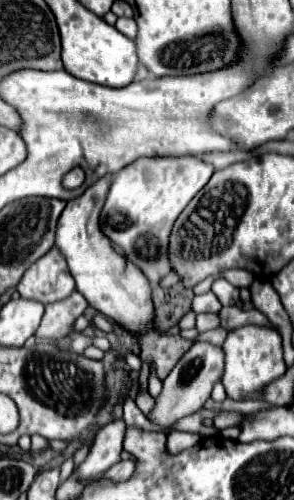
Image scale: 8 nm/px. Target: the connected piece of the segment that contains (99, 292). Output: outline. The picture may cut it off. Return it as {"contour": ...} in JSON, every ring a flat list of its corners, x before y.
{"contour":[[107,175,105,179,99,179,93,187,85,191,85,195,81,195,81,199,73,199,67,203,57,223,55,247,67,259,69,271,77,283,77,291,87,299,87,303,93,309,115,319,125,329,139,335,141,359,145,363,153,361,157,367,159,379,163,379,163,375,169,373,173,365,179,361,179,357,191,347,191,341,185,341,179,335,175,337,161,335,159,331,151,327,153,303,151,303,149,281,145,279,145,275,141,275,141,271,137,271,137,267,133,267,133,263,127,263,127,259,113,247,113,243,109,243,109,239,105,239,105,235,101,235,99,213,105,203,109,181,111,181,111,175]]}

